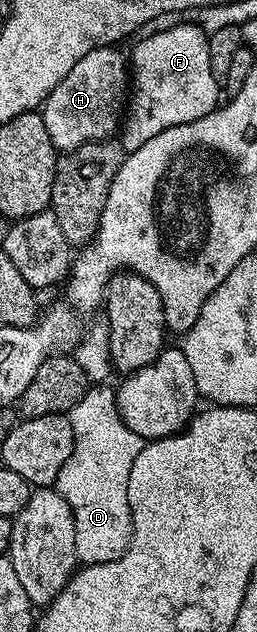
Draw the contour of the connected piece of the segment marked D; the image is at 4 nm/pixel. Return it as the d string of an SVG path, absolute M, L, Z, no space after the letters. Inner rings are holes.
M105 383L94 384L85 392L83 399L79 399L79 403L75 403L75 407L69 410L67 416L73 432L73 450L71 451L71 459L67 459L67 463L63 463L63 471L59 471L55 482L57 493L71 507L71 515L75 523L75 551L77 552L78 562L82 566L111 563L115 559L119 559L129 549L129 541L133 537L133 519L129 511L129 480L131 479L131 463L135 463L135 455L139 455L143 439L139 435L135 435L135 431L131 431L131 427L127 427L127 423L123 423L121 413L117 409L117 394L112 388L108 389L109 387Z

